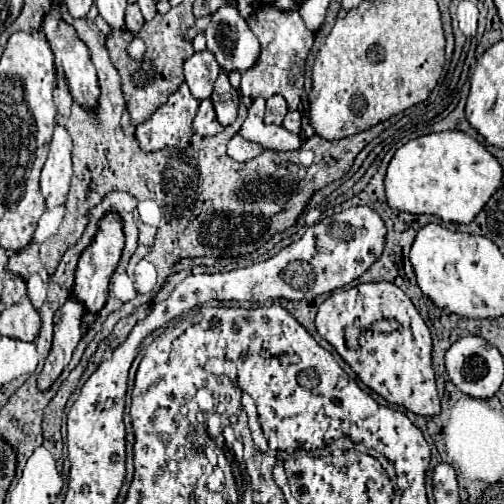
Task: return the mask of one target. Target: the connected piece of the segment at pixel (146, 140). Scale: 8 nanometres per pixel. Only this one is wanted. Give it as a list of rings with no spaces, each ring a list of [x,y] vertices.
[[[182,82],[182,86],[170,94],[166,104],[162,104],[146,122],[136,126],[134,136],[140,142],[140,148],[146,152],[156,152],[168,146],[186,148],[194,134],[192,120],[198,104],[200,100],[196,100],[186,82]]]

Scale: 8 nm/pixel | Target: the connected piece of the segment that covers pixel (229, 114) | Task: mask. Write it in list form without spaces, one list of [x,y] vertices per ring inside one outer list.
[[[222,70],[216,84],[214,84],[214,92],[212,92],[212,102],[214,102],[214,108],[216,108],[216,116],[218,116],[218,122],[222,126],[228,126],[236,120],[236,112],[238,112],[238,104],[240,104],[240,98],[238,98],[238,92],[230,86],[228,82],[228,74]]]

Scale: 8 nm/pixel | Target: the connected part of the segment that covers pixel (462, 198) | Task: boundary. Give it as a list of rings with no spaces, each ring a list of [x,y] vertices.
[[[464,132],[426,134],[406,142],[392,156],[386,170],[386,200],[392,208],[410,214],[432,214],[444,222],[470,224],[490,196],[500,188],[498,160]]]

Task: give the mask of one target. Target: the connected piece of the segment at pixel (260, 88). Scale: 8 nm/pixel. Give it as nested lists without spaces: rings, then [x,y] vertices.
[[[260,6],[256,12],[248,18],[248,26],[254,30],[256,38],[260,40],[262,54],[258,66],[242,74],[240,90],[244,96],[250,98],[258,98],[258,96],[270,98],[274,94],[282,94],[288,102],[288,108],[296,110],[300,104],[300,94],[304,84],[304,62],[312,48],[314,34],[306,30],[298,12],[284,12],[270,6]]]

